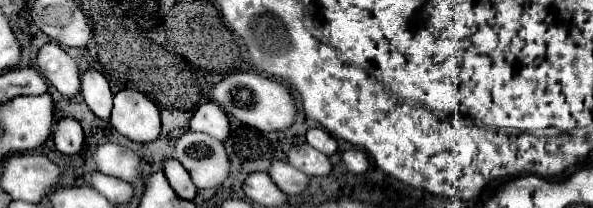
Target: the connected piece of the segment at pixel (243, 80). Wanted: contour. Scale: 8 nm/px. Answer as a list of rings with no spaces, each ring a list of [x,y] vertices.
[[[253,72],[229,74],[219,84],[213,86],[213,98],[229,116],[235,116],[247,126],[253,126],[263,132],[287,130],[295,122],[295,116],[297,116],[297,104],[289,88],[277,78],[269,78],[269,76],[261,76]]]

